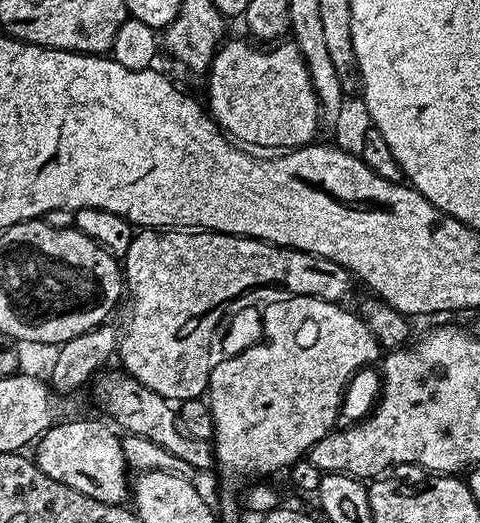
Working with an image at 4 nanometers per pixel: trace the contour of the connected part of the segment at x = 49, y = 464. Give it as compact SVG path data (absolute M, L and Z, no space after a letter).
M62 419L36 441L35 459L47 478L55 478L55 482L63 482L63 486L71 486L71 490L79 490L104 504L124 505L131 496L131 472L121 449L122 437L101 420Z

